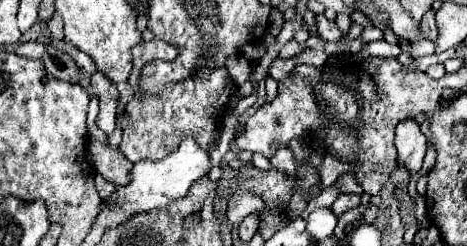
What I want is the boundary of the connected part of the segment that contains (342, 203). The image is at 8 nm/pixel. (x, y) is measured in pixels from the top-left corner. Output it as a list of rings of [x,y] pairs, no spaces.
[[[341,194],[341,196],[333,202],[331,212],[333,212],[335,216],[341,216],[343,212],[347,212],[347,210],[351,210],[351,208],[357,208],[359,204],[361,204],[361,198],[359,198],[357,194]]]

